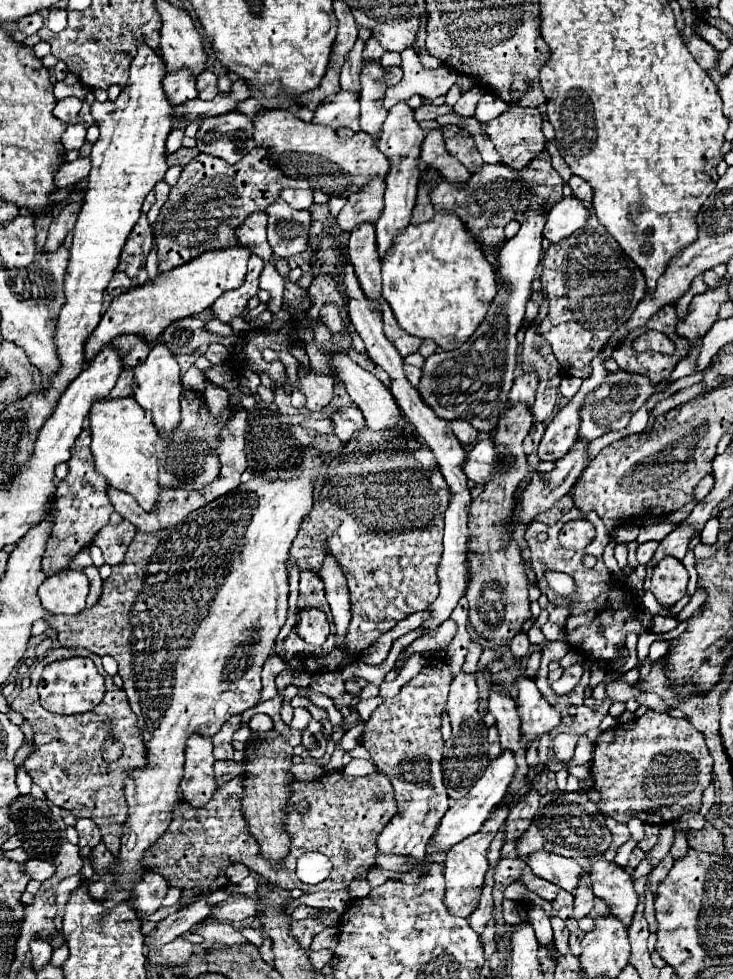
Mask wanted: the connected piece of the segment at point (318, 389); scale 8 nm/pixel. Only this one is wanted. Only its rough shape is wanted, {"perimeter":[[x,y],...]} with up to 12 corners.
{"perimeter":[[299,365],[299,389],[309,411],[321,411],[333,397],[333,377]]}

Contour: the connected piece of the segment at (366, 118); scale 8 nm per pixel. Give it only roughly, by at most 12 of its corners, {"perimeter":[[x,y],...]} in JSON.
{"perimeter":[[381,65],[361,67],[361,119],[369,135],[379,135],[385,71]]}

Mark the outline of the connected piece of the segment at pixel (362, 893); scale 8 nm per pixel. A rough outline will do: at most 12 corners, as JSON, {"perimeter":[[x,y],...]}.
{"perimeter":[[355,879],[349,885],[351,899],[367,897],[371,887],[367,879]]}

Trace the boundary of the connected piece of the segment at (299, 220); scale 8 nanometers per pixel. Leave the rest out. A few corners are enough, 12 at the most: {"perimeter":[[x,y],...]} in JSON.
{"perimeter":[[277,199],[265,209],[277,257],[309,247],[309,211]]}

